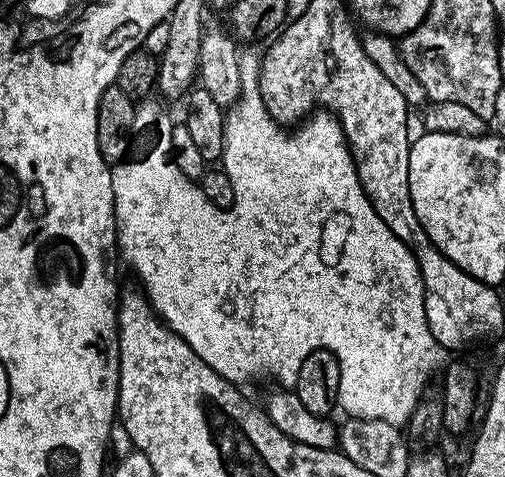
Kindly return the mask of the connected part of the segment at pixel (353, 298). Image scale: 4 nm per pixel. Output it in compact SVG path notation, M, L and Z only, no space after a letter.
M246 51L240 53L240 70L242 87L240 97L235 105L227 110L224 119L224 155L222 170L229 176L234 199L228 206L216 205L203 194L199 184L193 178L182 175L178 163L172 158L173 118L164 114L162 106L156 99L145 99L136 106L134 119L134 144L127 157L112 169L112 190L114 191L114 215L116 216L116 239L118 253L128 260L130 268L140 280L139 288L152 305L152 310L165 325L179 335L187 345L192 346L194 355L206 363L206 367L219 369L222 379L233 383L248 381L251 377L273 377L275 384L281 388L292 389L298 383L305 357L313 352L312 341L321 341L327 352L338 359L340 382L338 383L338 405L348 412L349 418L382 419L391 425L407 426L412 417L418 399L424 394L433 380L432 372L445 364L446 350L440 346L438 339L430 335L430 323L426 323L424 306L424 288L422 275L416 271L416 265L405 252L400 241L372 217L373 208L362 183L356 174L356 164L348 149L348 140L340 126L340 120L327 111L316 111L303 123L297 124L289 132L285 126L271 117L264 106L260 94L261 58Z

